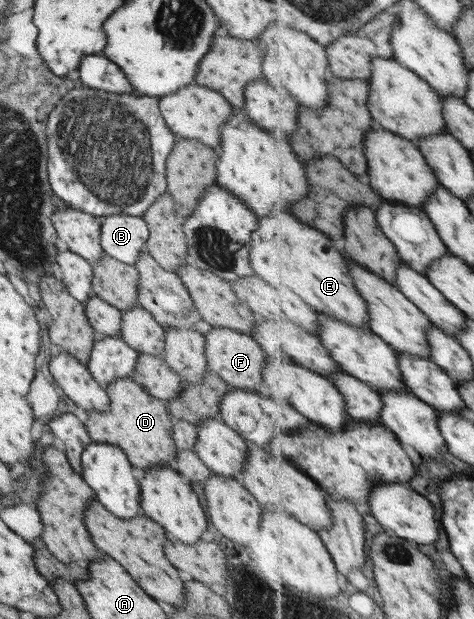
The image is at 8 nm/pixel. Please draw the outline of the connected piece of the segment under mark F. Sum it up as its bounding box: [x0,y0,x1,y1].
[203,328,269,393]

